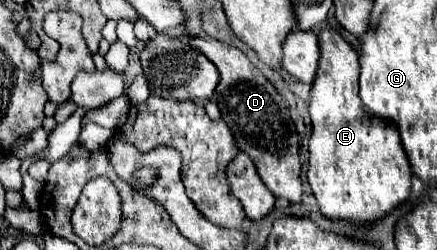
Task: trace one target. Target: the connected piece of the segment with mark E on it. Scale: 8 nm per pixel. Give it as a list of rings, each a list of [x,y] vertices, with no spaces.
[[[324,25],[318,31],[320,45],[320,61],[316,79],[310,91],[308,113],[312,119],[312,135],[310,135],[310,161],[308,161],[308,183],[312,187],[314,197],[318,199],[320,211],[330,219],[348,219],[354,223],[376,221],[396,205],[406,201],[410,193],[410,161],[400,143],[400,133],[392,121],[384,121],[384,117],[372,117],[366,109],[362,109],[362,101],[358,97],[358,53],[332,25]]]

